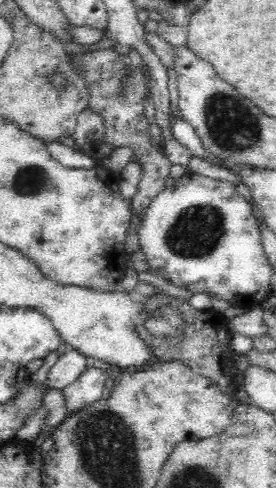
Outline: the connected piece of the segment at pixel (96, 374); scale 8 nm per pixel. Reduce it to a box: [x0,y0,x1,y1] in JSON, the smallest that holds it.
[63,364,108,413]

